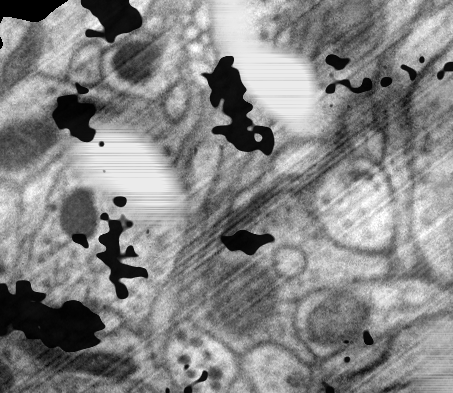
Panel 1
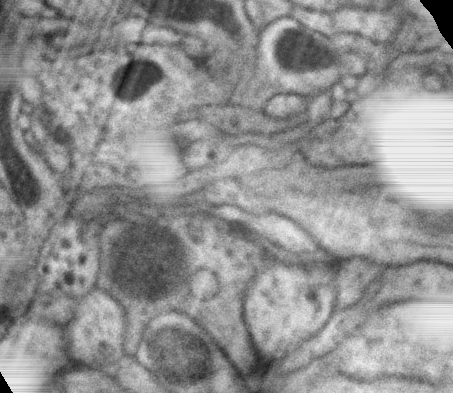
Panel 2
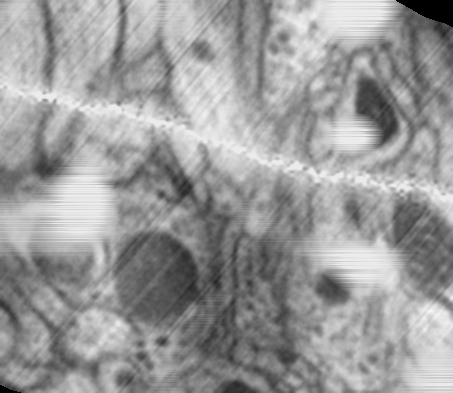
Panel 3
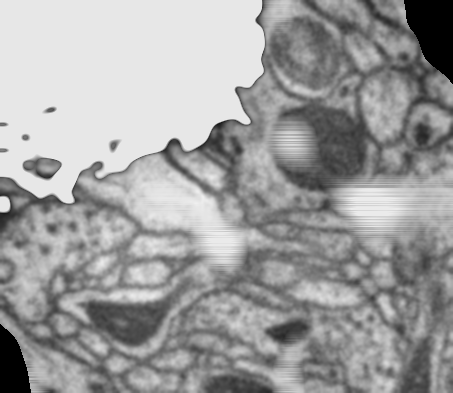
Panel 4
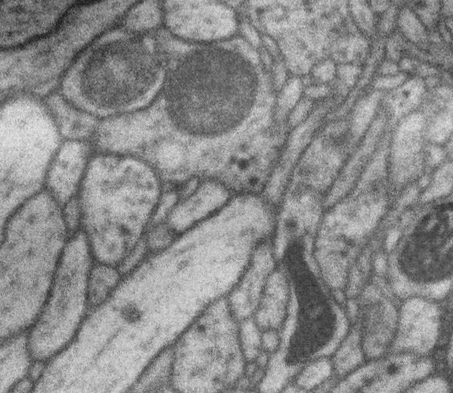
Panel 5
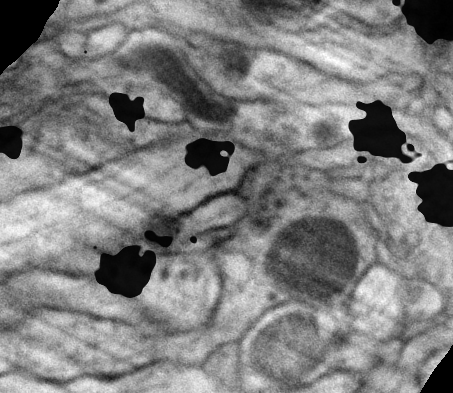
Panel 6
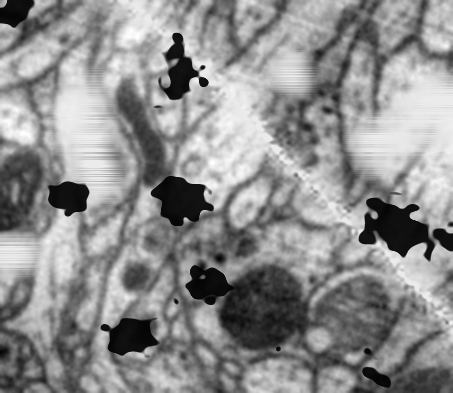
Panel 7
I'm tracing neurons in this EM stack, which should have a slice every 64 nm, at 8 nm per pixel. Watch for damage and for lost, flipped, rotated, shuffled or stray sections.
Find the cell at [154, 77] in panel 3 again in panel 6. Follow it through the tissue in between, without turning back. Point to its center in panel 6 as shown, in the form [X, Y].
[79, 262]

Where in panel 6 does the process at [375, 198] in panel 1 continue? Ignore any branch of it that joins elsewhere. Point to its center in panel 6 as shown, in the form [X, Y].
[180, 289]

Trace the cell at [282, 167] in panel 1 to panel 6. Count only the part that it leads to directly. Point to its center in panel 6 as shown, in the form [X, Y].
[224, 210]

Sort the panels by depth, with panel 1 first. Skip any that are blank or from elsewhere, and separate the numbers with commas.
1, 2, 3, 4, 5, 6, 7

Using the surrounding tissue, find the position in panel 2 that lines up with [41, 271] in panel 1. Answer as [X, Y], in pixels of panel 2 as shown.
[67, 76]

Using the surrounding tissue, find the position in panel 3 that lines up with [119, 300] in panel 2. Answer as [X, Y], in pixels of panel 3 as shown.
[118, 307]

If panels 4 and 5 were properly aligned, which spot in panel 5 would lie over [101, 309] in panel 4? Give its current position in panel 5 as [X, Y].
[292, 352]

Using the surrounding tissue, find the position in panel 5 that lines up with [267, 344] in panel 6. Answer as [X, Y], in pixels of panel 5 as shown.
[115, 91]

